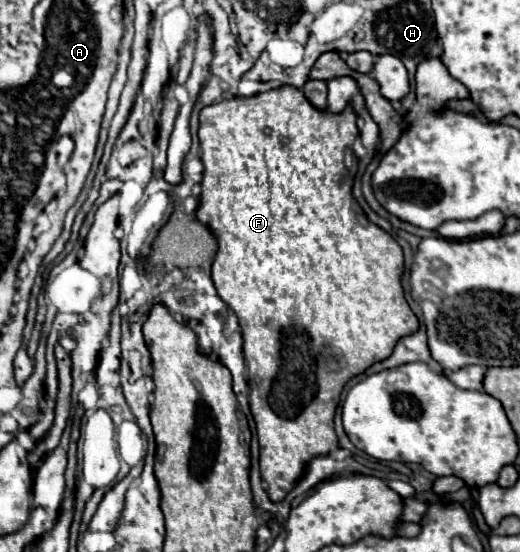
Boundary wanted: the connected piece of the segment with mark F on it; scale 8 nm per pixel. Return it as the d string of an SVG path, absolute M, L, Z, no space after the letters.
M284 86L284 88L262 92L250 98L226 98L218 104L202 108L198 136L200 136L200 148L202 148L200 158L204 162L204 178L200 184L202 192L200 192L200 206L196 210L196 216L204 226L210 228L210 232L218 240L218 252L212 264L212 282L216 286L218 296L224 300L224 304L230 306L230 310L238 316L238 324L242 328L242 338L244 338L242 352L248 364L250 412L254 416L258 442L260 442L260 474L262 474L262 480L266 482L268 498L272 502L280 502L294 488L294 484L298 482L298 478L302 476L304 468L308 466L312 458L328 454L334 448L338 448L338 438L334 432L332 418L334 418L344 384L350 378L362 374L374 362L386 360L392 354L396 342L416 332L420 324L404 298L404 288L400 280L404 274L402 248L388 232L384 232L382 228L366 220L362 208L352 196L352 182L358 170L356 166L358 160L352 152L348 152L348 166L344 164L346 148L350 150L354 140L358 138L356 114L352 106L348 106L340 114L322 112L322 110L316 110L298 88Z

